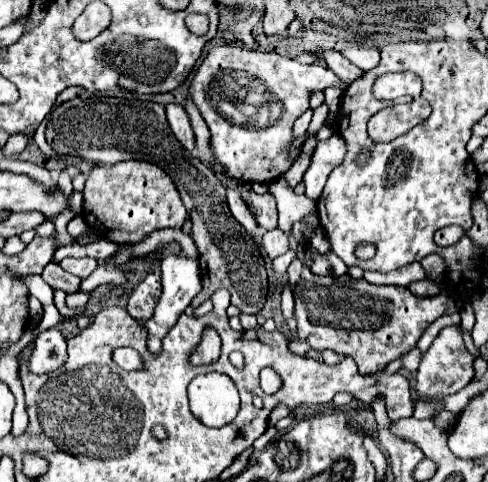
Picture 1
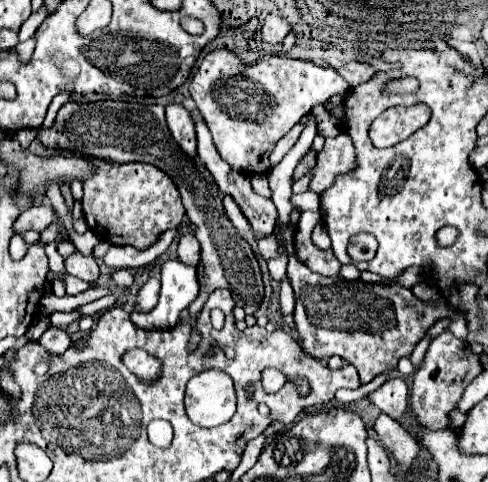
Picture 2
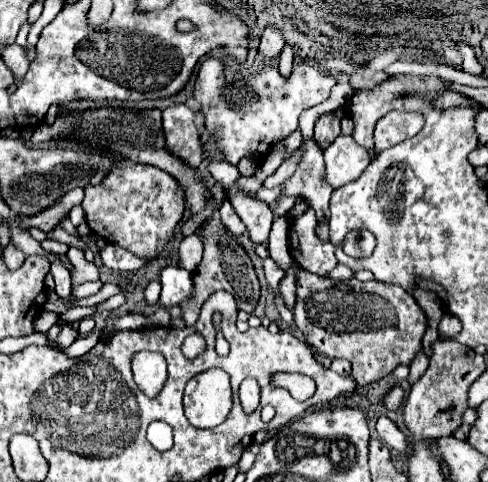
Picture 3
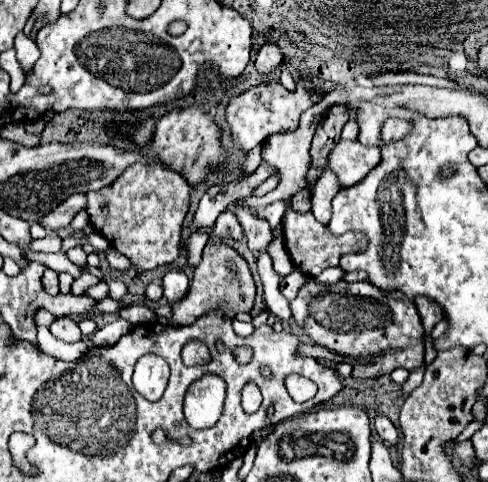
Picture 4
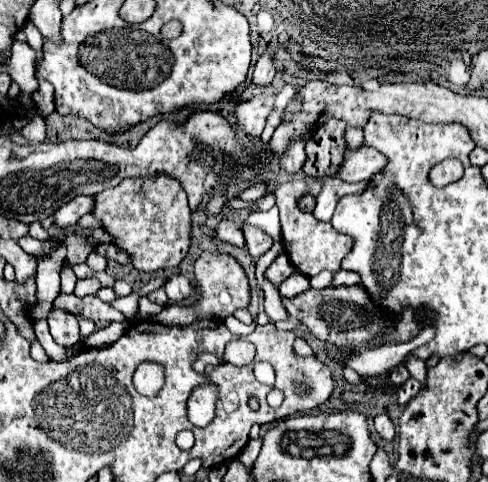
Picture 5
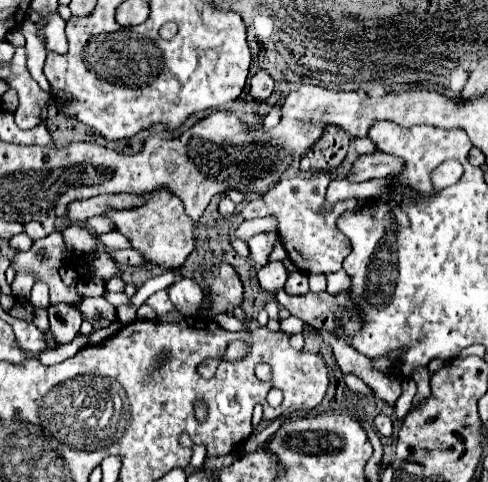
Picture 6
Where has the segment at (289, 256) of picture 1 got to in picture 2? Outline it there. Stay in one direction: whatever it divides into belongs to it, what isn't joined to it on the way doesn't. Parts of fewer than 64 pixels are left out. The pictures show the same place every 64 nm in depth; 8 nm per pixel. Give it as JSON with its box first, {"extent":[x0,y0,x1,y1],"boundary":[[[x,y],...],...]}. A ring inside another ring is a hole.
{"extent":[268,254,288,281],"boundary":[[[282,254],[282,256],[276,256],[276,258],[268,260],[268,270],[270,270],[270,276],[276,281],[281,281],[286,276],[288,265],[288,254]],[[280,258],[280,260],[278,260]],[[274,268],[274,270],[272,270]]]}

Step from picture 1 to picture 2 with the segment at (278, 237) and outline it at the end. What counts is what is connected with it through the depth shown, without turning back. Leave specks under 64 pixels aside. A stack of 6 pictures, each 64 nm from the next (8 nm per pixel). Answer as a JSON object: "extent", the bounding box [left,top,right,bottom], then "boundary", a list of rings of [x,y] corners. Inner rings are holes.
{"extent":[258,232,282,260],"boundary":[[[272,232],[270,236],[264,236],[264,238],[258,240],[258,250],[260,250],[262,258],[270,260],[270,258],[276,258],[276,256],[278,256],[278,250],[280,250],[280,246],[282,246],[278,240],[280,240],[280,238],[278,238],[276,232]]]}

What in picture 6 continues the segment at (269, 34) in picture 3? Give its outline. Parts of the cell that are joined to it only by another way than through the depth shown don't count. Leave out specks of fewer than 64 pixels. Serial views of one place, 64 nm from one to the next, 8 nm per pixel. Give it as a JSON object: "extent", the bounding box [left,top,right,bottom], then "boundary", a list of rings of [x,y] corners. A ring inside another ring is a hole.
{"extent":[250,70,274,102],"boundary":[[[258,70],[252,80],[250,80],[250,94],[254,100],[264,102],[274,90],[274,80],[270,78],[270,74],[266,70]]]}

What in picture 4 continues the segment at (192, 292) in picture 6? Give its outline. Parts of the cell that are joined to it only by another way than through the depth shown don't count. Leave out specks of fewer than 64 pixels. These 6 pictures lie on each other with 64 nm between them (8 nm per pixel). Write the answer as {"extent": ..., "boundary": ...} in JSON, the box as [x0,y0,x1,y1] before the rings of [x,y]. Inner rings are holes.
{"extent":[162,270,190,304],"boundary":[[[168,270],[162,278],[162,288],[164,288],[164,298],[174,304],[178,300],[182,300],[188,292],[188,286],[190,286],[190,280],[188,276],[184,274],[184,270]]]}

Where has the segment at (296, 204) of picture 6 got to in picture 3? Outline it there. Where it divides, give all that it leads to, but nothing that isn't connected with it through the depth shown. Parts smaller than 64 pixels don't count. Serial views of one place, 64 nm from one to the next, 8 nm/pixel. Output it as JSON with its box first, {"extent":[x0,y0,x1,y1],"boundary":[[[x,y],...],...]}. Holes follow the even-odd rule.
{"extent":[290,212,376,276],"boundary":[[[304,212],[292,222],[290,228],[290,252],[298,266],[304,270],[318,274],[318,276],[328,276],[330,270],[336,268],[338,260],[334,256],[334,246],[332,242],[320,242],[314,234],[316,230],[316,214],[314,212]],[[368,230],[352,231],[344,240],[344,252],[355,258],[369,257],[376,246],[374,235]]]}

